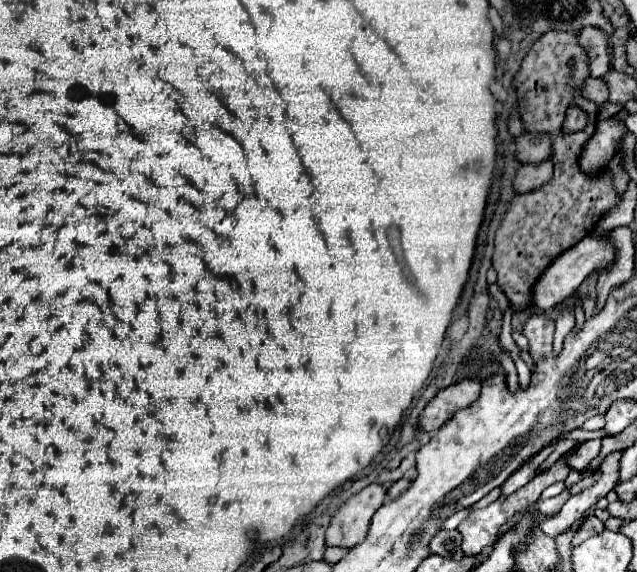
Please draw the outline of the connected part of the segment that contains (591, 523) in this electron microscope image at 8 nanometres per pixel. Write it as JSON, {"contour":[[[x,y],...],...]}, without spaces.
{"contour":[[[587,516],[587,518],[581,522],[581,526],[579,526],[577,534],[573,536],[573,546],[583,544],[587,538],[597,536],[597,534],[599,534],[599,532],[603,532],[603,530],[605,530],[603,520],[599,520],[597,516]]]}

